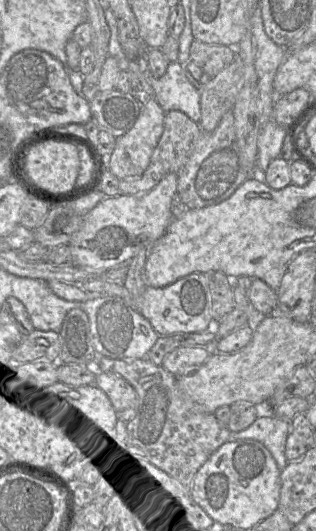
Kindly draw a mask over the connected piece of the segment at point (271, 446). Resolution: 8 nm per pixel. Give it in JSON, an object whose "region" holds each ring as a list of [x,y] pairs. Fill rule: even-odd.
{"region":[[[259,415],[246,429],[231,433],[227,442],[252,440],[261,443],[282,471],[287,466],[284,447],[289,434],[289,423],[275,417]]]}

